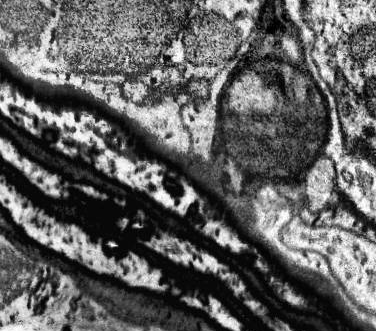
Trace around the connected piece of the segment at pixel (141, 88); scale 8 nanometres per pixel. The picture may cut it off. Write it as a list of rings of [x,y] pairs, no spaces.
[[[126,79],[122,83],[122,93],[126,99],[130,99],[134,103],[144,103],[144,99],[148,95],[148,87],[138,79]]]

